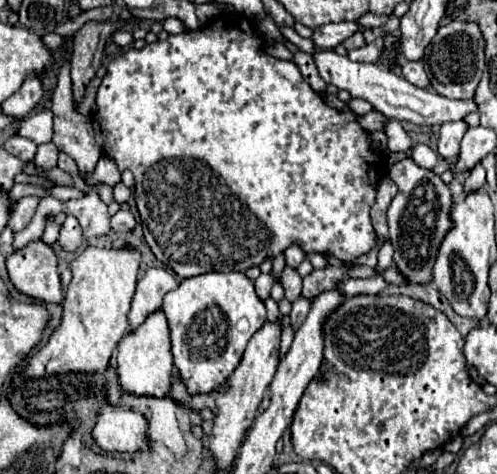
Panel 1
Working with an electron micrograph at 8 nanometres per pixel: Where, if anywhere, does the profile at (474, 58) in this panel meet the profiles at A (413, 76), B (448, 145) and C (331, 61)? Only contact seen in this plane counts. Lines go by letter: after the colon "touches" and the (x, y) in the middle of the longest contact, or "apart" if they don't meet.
A: touches (425, 71)
B: apart
C: touches (452, 98)

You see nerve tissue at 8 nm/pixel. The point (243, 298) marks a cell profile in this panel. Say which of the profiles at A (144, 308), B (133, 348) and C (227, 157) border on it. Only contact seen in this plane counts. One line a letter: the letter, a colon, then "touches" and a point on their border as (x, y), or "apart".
A: touches (167, 292)
B: touches (170, 340)
C: touches (210, 271)

